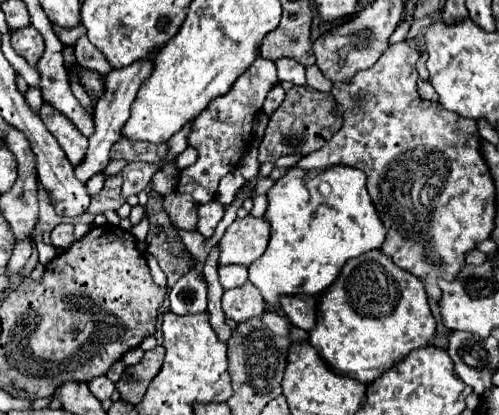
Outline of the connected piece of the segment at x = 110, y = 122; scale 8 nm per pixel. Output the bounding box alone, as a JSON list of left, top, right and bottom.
[75,52,157,182]

